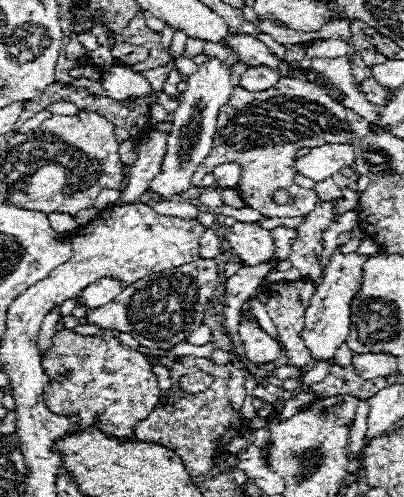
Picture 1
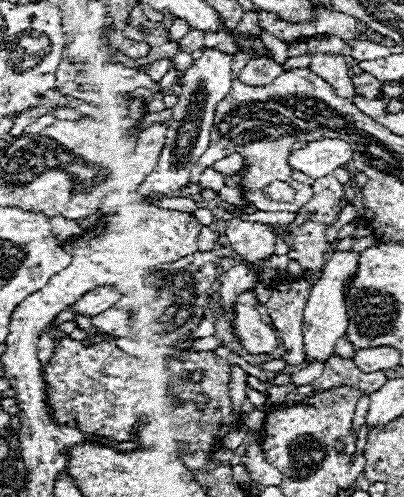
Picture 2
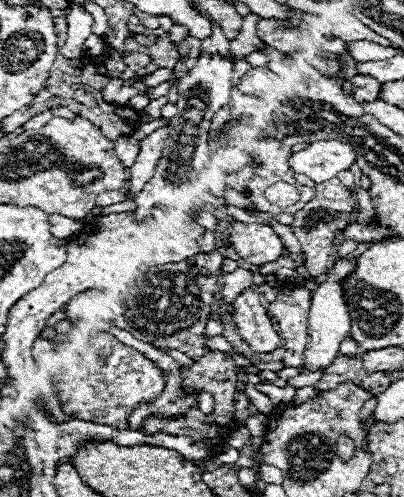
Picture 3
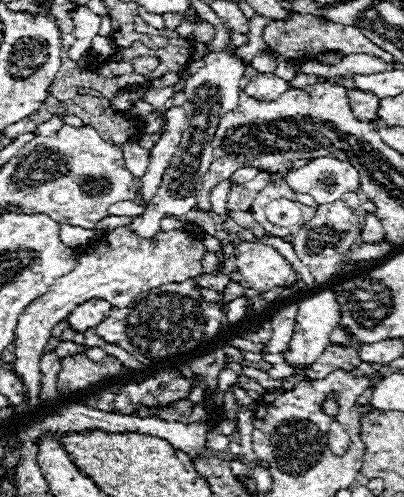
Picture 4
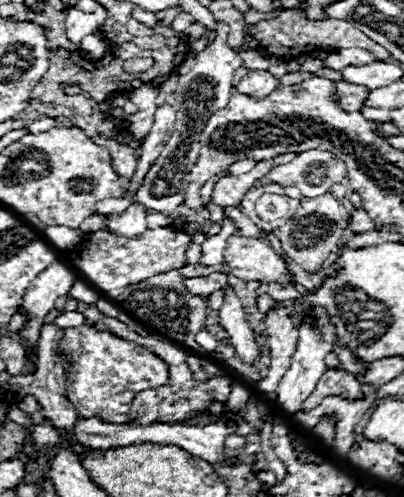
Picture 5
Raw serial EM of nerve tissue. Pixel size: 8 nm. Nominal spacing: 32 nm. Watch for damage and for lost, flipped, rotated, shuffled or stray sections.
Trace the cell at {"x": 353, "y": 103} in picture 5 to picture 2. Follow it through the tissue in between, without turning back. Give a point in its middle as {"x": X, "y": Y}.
{"x": 368, "y": 87}

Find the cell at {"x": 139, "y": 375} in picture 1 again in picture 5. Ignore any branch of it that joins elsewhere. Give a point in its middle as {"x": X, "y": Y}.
{"x": 103, "y": 374}

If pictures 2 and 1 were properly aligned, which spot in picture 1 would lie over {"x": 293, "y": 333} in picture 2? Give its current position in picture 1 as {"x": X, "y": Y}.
{"x": 294, "y": 338}

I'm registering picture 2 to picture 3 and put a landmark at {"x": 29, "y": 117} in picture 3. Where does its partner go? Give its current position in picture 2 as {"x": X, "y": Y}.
{"x": 33, "y": 118}

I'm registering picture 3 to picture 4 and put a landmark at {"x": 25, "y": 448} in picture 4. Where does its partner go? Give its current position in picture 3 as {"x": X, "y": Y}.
{"x": 40, "y": 471}

